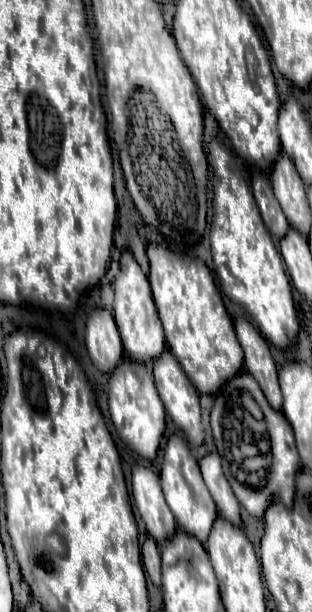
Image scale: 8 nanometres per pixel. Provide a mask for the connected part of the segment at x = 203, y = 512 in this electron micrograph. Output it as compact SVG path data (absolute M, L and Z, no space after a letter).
M171 436L165 446L163 464L161 464L161 486L163 486L165 500L177 520L179 530L189 532L191 536L197 536L197 540L201 540L201 544L205 544L209 530L213 528L213 522L217 518L217 510L215 510L215 502L201 478L199 464L191 456L189 446L181 436Z

